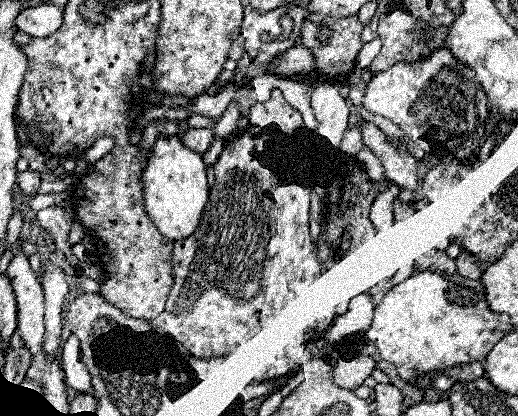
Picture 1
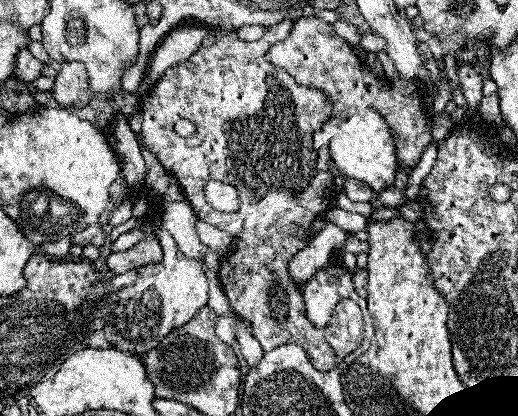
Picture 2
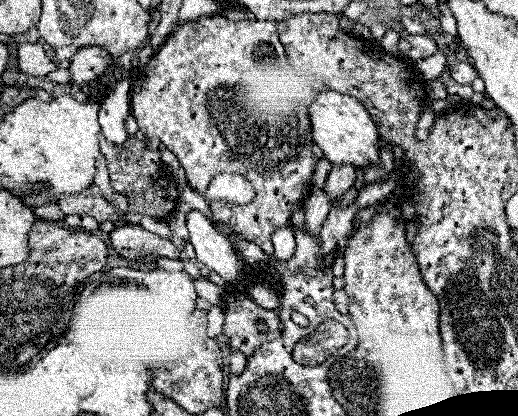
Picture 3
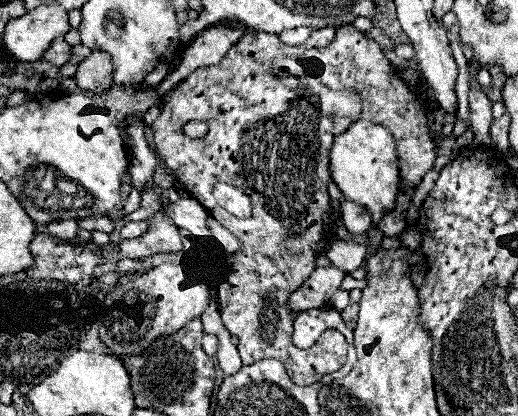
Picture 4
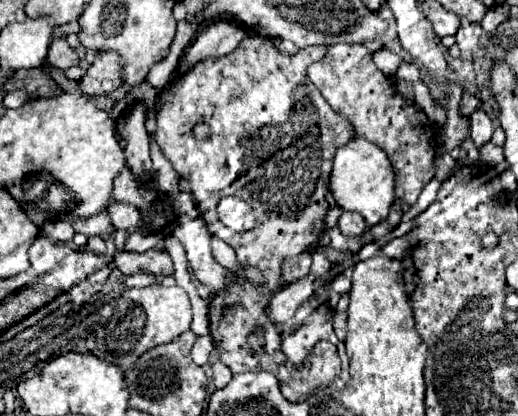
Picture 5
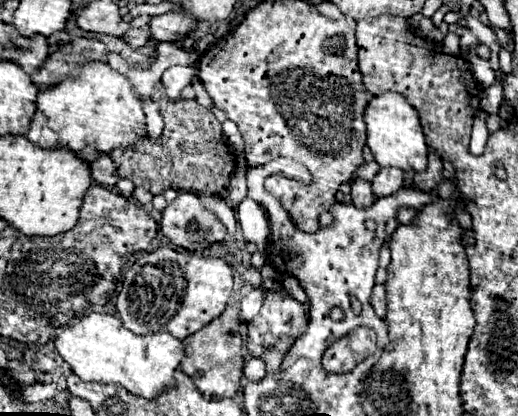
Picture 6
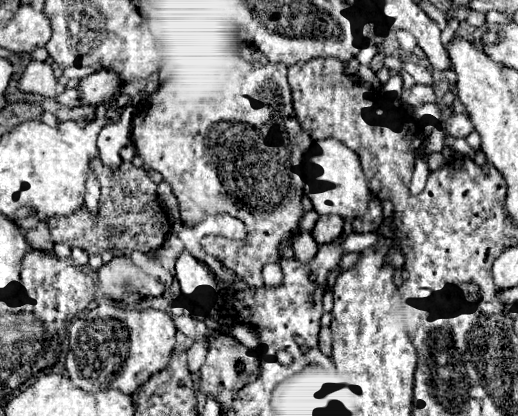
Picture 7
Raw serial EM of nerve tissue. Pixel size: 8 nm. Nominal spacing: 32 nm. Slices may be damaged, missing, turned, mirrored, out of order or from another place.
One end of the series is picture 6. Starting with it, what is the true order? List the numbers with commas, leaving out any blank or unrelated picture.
6, 7, 3, 1, 5, 2, 4

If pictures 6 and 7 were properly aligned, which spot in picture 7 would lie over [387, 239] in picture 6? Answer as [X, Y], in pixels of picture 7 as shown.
[329, 286]

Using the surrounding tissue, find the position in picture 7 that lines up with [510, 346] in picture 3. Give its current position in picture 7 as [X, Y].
[480, 399]

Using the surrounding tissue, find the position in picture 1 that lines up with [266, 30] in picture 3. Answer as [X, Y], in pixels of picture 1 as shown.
[166, 321]

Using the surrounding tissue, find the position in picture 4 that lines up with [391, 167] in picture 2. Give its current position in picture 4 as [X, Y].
[392, 187]

